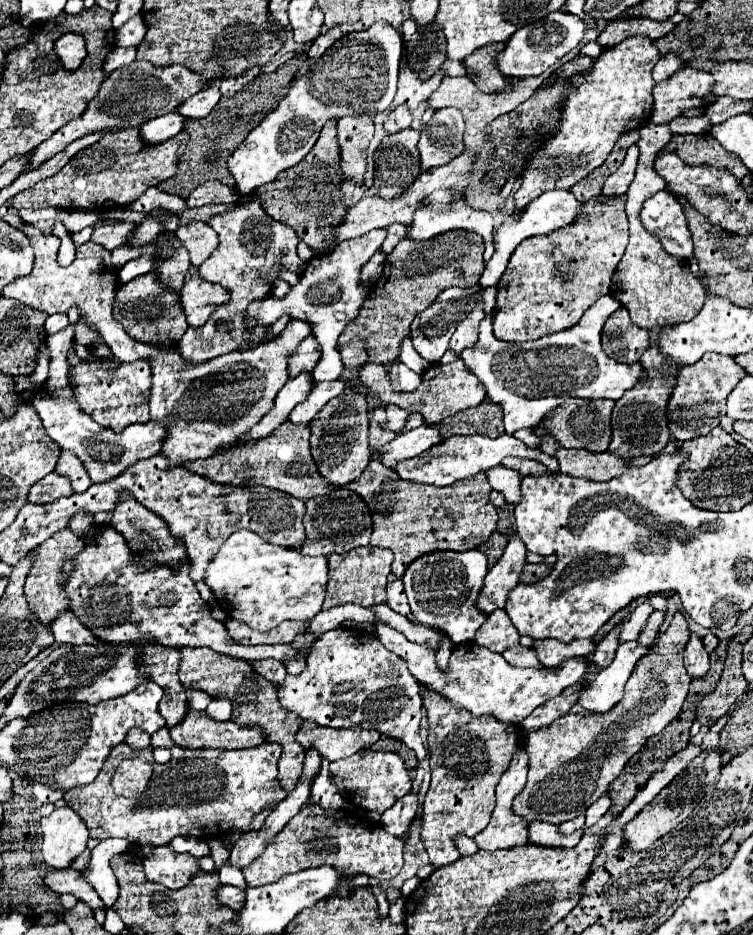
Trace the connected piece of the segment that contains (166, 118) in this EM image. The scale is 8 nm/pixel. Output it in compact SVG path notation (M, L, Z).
M173 111L169 115L163 115L159 119L151 119L147 123L143 123L141 129L141 137L147 145L155 145L161 143L165 139L175 137L185 125L185 117L179 111Z

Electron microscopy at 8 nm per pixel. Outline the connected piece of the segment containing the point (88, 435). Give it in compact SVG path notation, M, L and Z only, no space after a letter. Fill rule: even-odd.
M73 323L67 329L47 337L49 379L47 379L47 383L43 387L51 395L33 395L31 405L37 409L47 435L61 449L69 449L69 451L77 453L77 457L83 461L83 465L85 465L85 469L87 469L93 483L103 483L103 481L109 481L109 479L115 479L117 475L121 475L121 471L131 467L135 461L149 459L149 457L157 455L157 453L161 453L163 439L165 439L167 431L165 431L165 427L161 423L147 421L147 423L129 425L121 433L115 433L115 431L109 431L105 427L99 427L99 423L95 423L89 415L85 415L77 407L77 401L73 399L73 393L69 391L67 351L69 351L71 341L73 341Z

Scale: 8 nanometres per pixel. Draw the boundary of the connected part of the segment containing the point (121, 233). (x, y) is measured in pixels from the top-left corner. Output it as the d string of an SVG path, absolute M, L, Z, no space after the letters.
M101 223L93 229L93 243L103 245L107 251L113 251L115 247L125 245L129 233L133 231L133 223Z

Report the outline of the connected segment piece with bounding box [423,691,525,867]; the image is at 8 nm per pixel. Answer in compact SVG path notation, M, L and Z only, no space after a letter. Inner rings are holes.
M427 691L427 695L423 697L423 705L427 709L427 719L429 719L427 749L431 761L431 787L423 801L423 843L429 853L431 865L441 867L461 857L453 843L453 837L457 833L475 837L489 823L495 807L495 787L503 771L509 769L513 755L523 747L525 735L517 731L517 725L501 723L491 715L473 717L469 715L469 711L457 711L453 703L447 703L447 699L441 699L441 695L433 695L431 691Z

